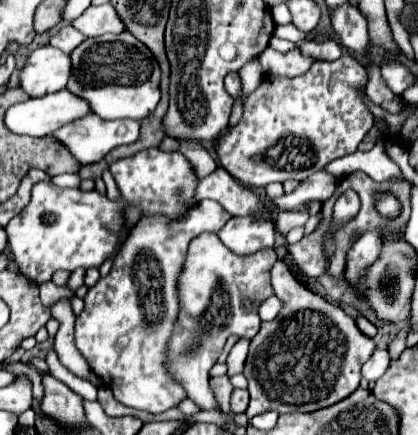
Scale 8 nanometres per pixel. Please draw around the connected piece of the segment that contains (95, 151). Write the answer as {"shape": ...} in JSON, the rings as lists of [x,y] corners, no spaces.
{"shape":[[[88,114],[86,118],[74,120],[62,128],[58,128],[52,136],[56,140],[60,140],[80,164],[92,164],[92,162],[102,160],[112,148],[136,142],[140,138],[140,122],[136,122],[136,120],[102,120],[96,114]]]}

